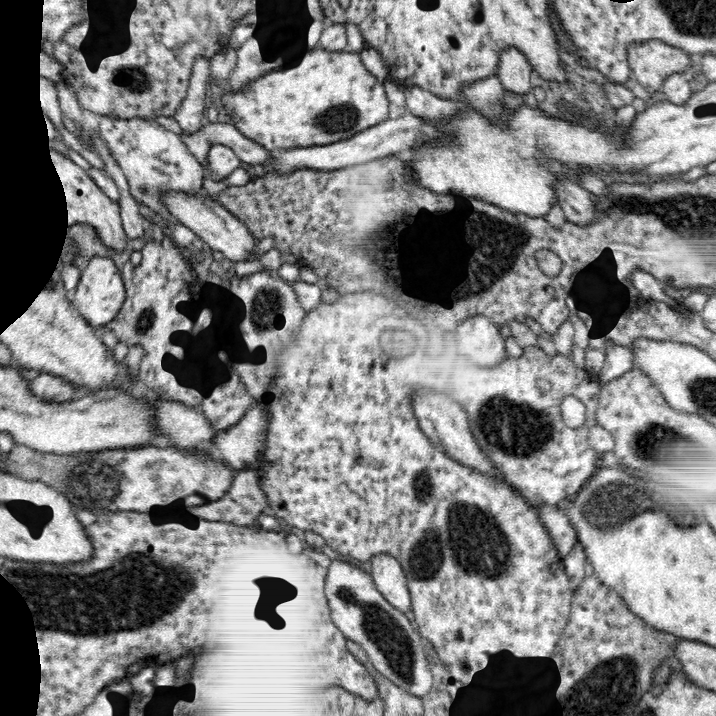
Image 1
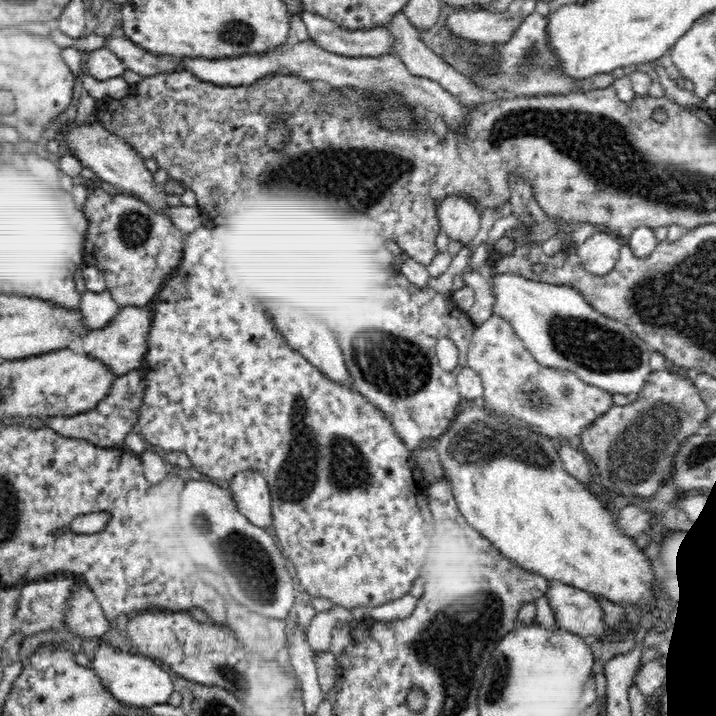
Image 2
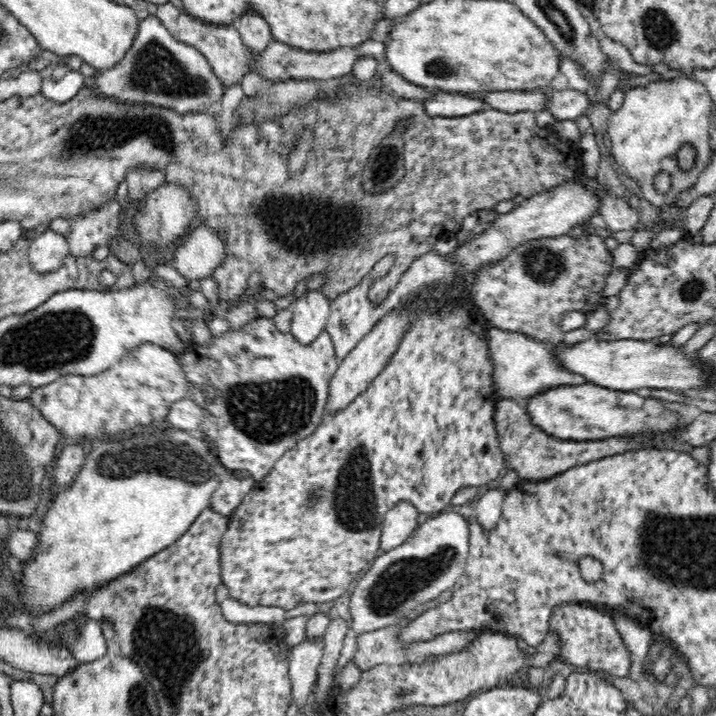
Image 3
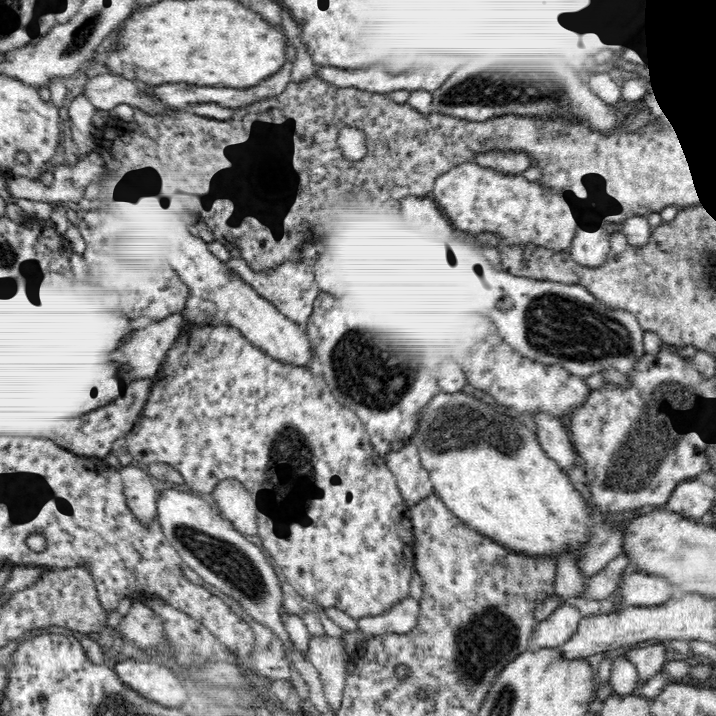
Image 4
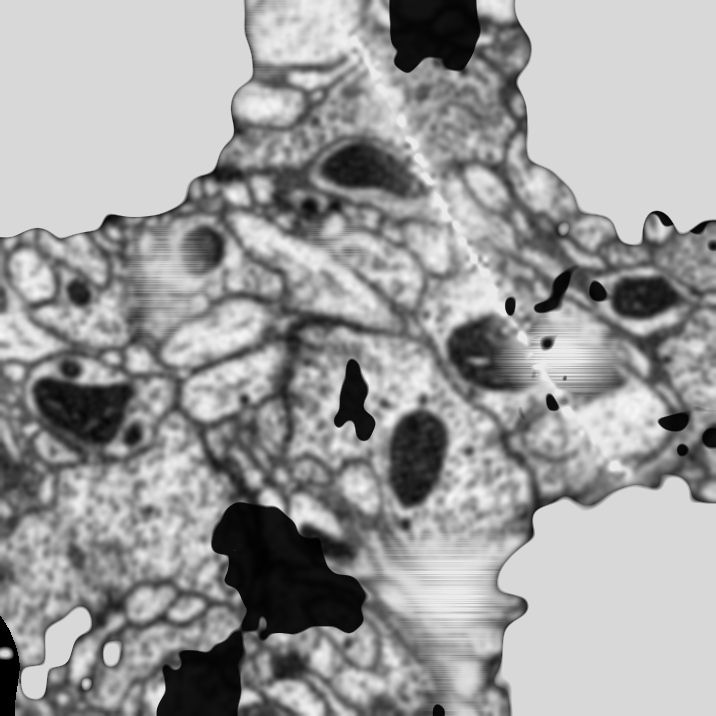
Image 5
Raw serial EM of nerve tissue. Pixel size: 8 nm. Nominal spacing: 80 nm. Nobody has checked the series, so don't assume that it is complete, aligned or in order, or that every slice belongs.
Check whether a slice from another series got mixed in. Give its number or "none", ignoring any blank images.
none

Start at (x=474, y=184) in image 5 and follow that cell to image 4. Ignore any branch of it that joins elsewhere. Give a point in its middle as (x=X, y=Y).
(x=420, y=215)

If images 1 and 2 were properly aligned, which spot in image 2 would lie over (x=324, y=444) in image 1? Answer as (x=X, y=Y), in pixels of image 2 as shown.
(x=194, y=355)

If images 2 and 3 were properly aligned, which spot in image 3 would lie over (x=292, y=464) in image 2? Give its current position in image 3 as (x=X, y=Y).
(x=364, y=500)

